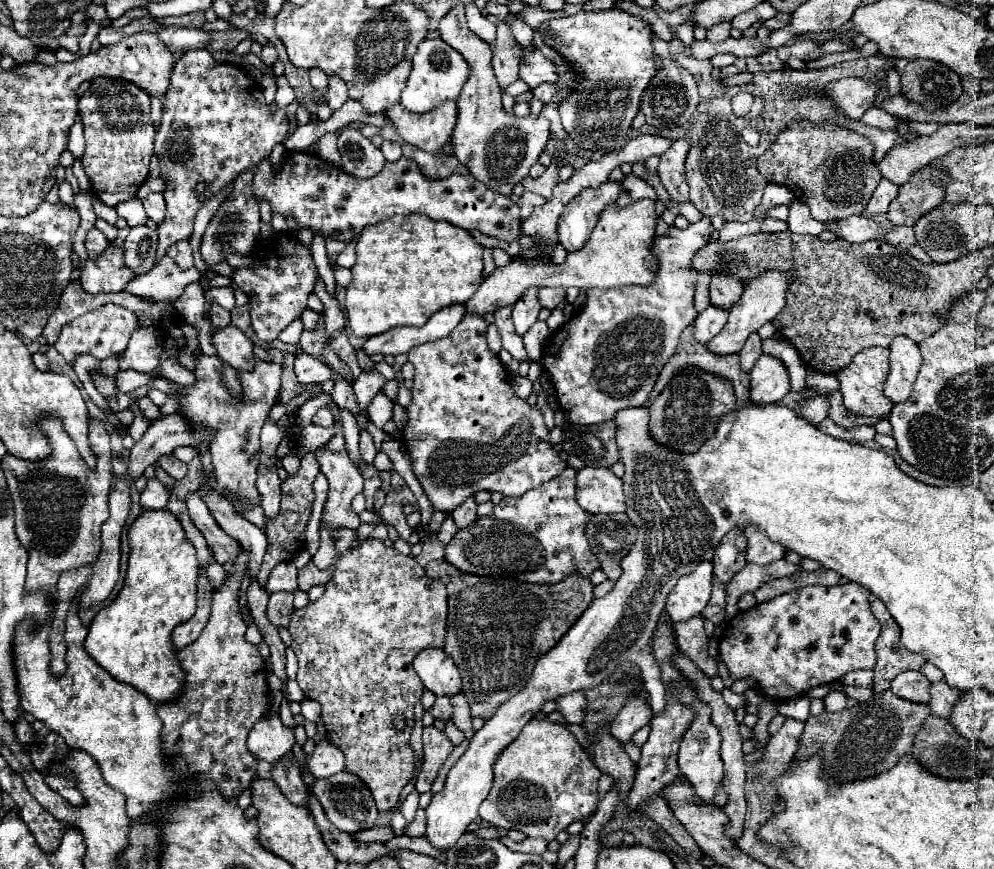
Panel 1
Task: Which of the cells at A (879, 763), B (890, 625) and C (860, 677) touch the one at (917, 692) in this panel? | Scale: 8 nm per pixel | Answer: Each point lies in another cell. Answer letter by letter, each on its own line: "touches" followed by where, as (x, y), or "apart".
A: touches (907, 699)
B: touches (900, 672)
C: apart

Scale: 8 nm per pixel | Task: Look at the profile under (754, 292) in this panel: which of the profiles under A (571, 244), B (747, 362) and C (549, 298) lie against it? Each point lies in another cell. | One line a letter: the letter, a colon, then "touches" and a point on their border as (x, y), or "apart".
A: apart
B: touches (747, 339)
C: apart

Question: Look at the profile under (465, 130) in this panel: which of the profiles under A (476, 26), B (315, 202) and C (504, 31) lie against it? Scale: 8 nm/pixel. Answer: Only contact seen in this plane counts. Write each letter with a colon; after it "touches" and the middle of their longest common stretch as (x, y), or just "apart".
A: touches (472, 31)
B: touches (485, 184)
C: touches (493, 69)

